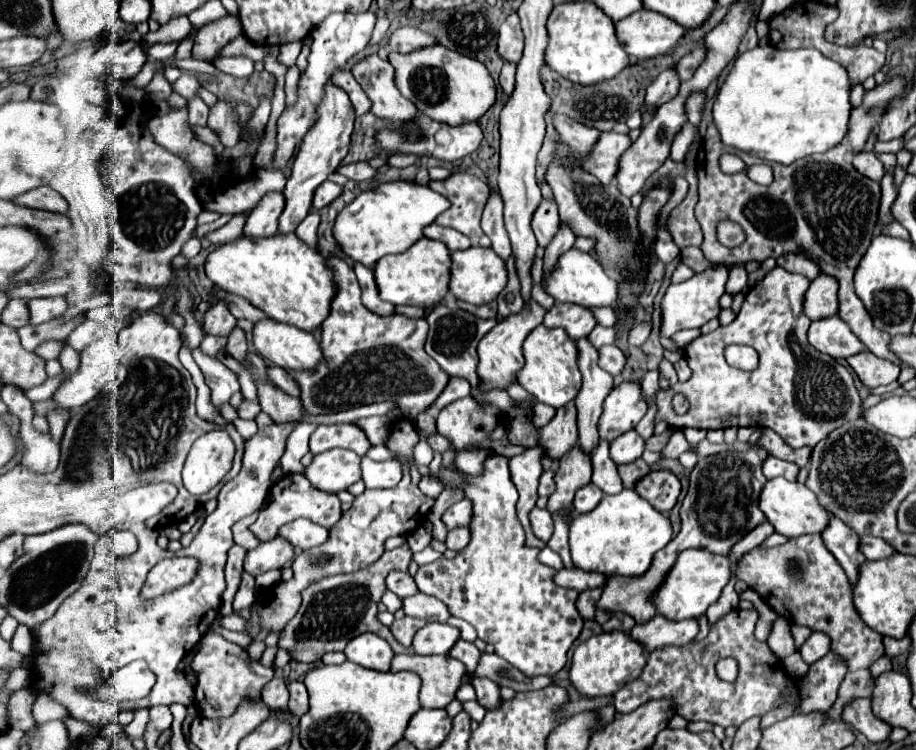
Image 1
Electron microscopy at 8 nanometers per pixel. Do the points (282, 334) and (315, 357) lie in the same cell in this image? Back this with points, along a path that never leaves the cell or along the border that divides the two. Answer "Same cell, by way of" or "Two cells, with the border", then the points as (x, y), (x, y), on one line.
Same cell, by way of (300, 341)

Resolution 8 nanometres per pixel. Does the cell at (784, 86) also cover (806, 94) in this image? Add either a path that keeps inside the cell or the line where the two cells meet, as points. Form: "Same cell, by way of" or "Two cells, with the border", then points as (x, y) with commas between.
Same cell, by way of (795, 94)

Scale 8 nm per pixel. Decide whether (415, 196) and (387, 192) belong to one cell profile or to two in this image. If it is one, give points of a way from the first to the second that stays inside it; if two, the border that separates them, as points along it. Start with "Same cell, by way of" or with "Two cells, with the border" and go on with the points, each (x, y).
Same cell, by way of (402, 194)

